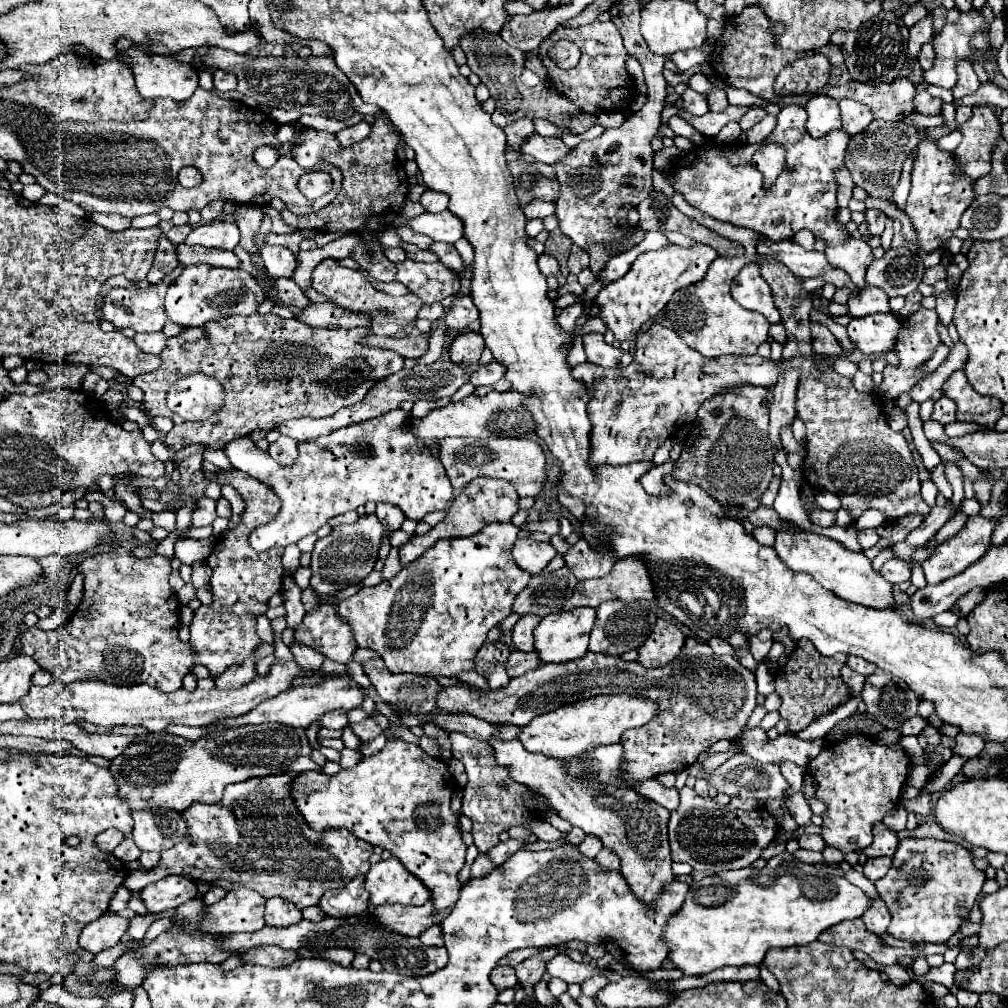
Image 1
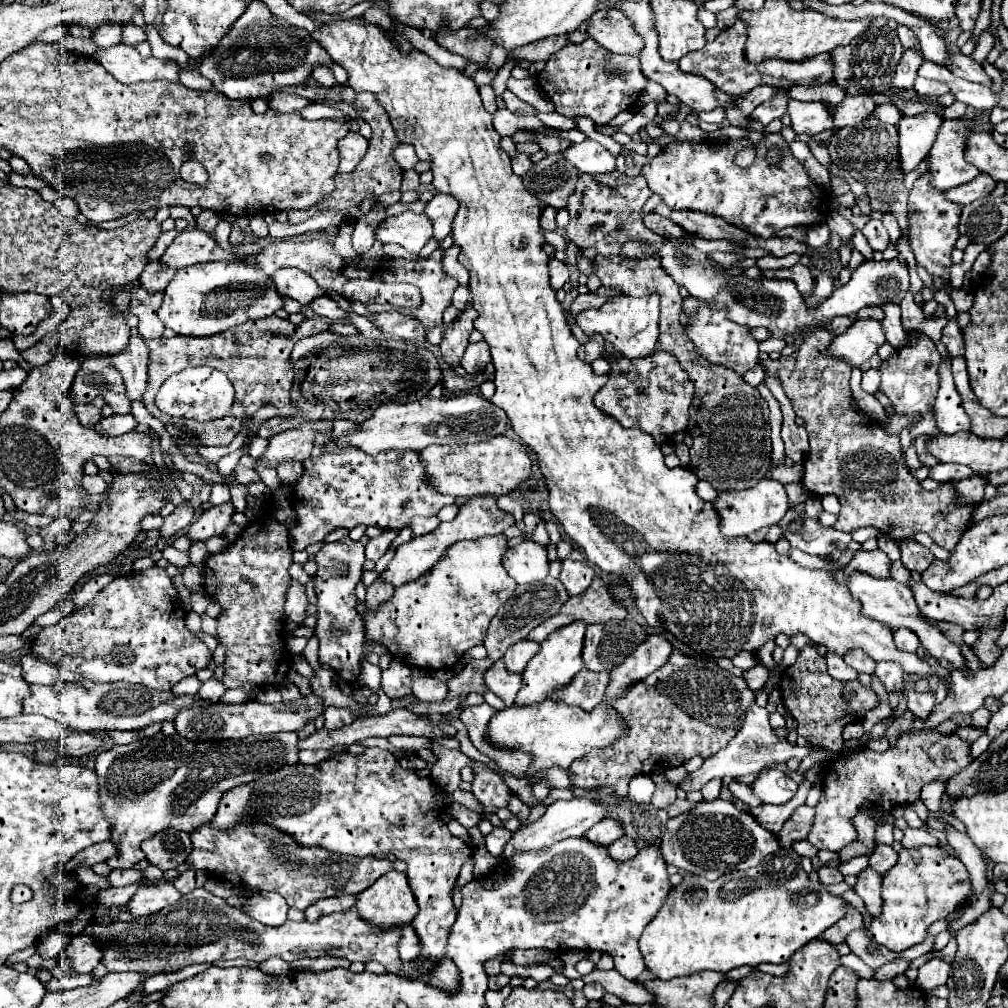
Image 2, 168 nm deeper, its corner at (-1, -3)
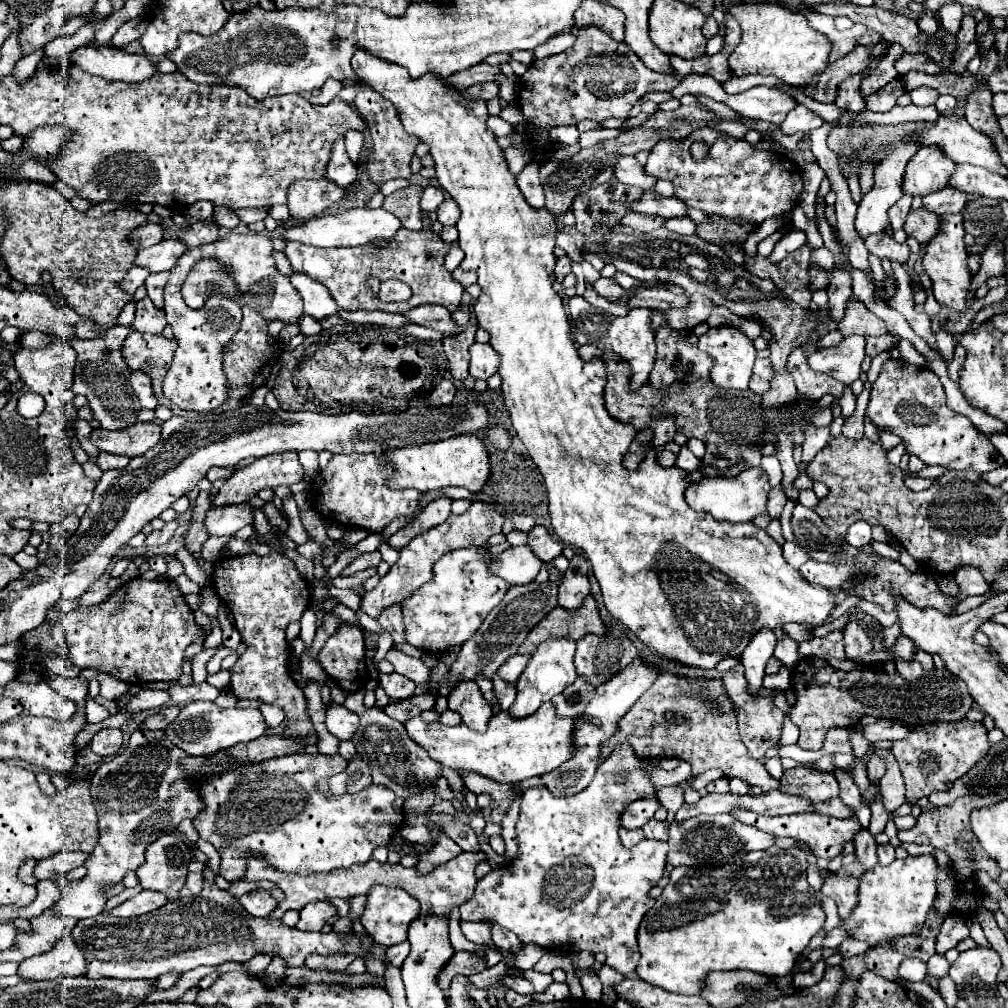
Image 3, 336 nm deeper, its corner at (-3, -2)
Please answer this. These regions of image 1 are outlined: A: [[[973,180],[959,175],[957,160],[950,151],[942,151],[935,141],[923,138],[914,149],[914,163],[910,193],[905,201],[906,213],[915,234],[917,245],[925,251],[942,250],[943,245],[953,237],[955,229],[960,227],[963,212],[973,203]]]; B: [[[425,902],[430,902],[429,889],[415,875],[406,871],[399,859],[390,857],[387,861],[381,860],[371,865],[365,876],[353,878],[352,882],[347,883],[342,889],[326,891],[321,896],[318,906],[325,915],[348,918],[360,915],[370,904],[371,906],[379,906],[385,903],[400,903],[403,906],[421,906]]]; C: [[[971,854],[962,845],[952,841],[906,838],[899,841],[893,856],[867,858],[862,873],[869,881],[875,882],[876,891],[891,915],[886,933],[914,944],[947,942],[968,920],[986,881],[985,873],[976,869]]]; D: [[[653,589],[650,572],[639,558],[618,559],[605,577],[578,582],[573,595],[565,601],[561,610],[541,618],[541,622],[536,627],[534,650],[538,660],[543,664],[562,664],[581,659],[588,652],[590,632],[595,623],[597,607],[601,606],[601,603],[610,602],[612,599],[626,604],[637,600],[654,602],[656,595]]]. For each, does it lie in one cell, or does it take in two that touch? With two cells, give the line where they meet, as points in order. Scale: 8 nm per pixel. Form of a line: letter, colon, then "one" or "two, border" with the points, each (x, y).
A: one
B: two, border (365, 876), (363, 879), (364, 889), (368, 894), (368, 901), (370, 903)
C: two, border (892, 856), (891, 865), (888, 870), (875, 882)
D: two, border (561, 610), (574, 609), (579, 606), (591, 606), (595, 610)

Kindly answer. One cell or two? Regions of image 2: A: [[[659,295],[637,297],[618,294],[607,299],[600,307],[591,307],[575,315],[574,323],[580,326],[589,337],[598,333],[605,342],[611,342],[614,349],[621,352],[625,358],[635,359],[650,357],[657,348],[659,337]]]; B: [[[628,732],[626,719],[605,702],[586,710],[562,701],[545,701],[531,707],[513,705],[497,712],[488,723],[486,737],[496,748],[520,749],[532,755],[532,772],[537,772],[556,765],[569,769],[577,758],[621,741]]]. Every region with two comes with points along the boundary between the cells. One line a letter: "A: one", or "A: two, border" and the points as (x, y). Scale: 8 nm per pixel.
A: one
B: one

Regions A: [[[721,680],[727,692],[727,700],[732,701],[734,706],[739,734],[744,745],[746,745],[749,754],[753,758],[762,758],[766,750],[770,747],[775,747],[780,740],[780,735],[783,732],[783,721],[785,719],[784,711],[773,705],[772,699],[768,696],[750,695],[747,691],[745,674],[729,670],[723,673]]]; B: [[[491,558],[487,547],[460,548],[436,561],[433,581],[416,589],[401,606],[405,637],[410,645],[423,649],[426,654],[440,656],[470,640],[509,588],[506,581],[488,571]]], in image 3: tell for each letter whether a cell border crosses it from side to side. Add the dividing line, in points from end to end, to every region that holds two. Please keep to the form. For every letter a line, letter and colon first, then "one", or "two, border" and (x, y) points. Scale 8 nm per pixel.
A: one
B: one

